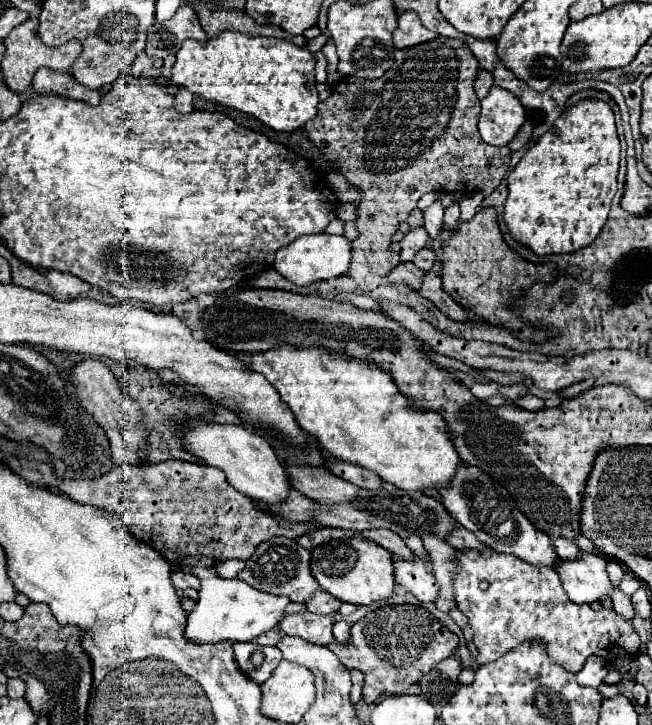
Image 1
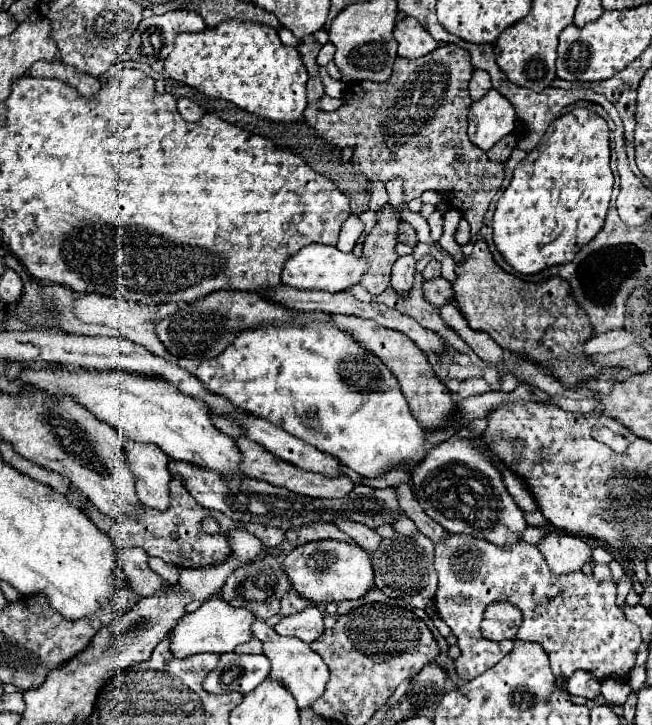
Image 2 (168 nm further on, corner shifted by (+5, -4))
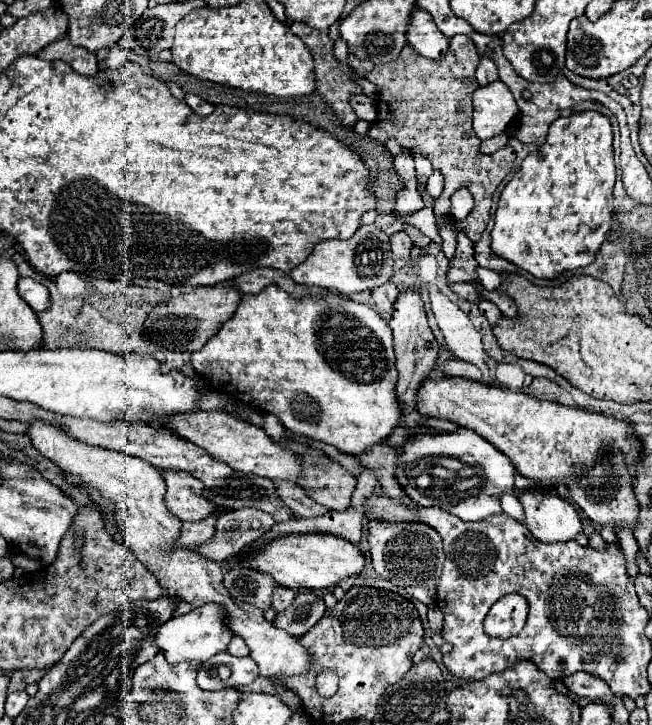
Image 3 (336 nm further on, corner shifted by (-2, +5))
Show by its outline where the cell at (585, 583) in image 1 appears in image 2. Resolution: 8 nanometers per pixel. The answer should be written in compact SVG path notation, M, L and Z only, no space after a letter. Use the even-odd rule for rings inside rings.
M549 529L537 543L555 575L581 571L591 561L591 547L577 535Z

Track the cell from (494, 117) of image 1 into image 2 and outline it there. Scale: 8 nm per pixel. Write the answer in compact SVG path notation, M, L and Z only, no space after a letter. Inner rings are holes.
M495 89L469 107L469 139L483 151L489 151L501 137L509 135L515 123L513 105Z

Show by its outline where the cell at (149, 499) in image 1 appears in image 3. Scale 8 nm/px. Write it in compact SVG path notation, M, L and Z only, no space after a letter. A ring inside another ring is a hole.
M216 508L212 512L212 516L206 516L198 522L184 522L182 520L182 528L180 528L180 536L176 540L176 546L180 548L198 548L206 542L210 542L216 534L216 520L222 514L220 508Z

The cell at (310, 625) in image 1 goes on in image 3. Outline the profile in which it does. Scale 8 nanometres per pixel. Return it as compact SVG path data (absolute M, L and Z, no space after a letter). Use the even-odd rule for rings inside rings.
M302 592L294 604L274 618L274 624L292 636L304 636L326 612L324 600L314 592Z

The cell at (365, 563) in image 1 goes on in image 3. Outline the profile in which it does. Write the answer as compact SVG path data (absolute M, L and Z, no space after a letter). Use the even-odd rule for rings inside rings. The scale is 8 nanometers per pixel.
M330 534L284 536L278 540L272 540L270 544L266 544L266 548L254 552L244 562L250 564L252 568L258 568L260 572L272 574L280 586L292 588L296 592L330 590L338 586L340 580L358 576L366 566L366 558L356 544L350 544L348 540L342 540Z

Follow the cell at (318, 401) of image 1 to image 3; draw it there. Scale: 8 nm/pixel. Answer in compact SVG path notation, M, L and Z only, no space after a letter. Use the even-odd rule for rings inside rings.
M268 286L264 288L260 294L242 294L240 306L236 310L236 314L232 316L232 320L228 320L218 334L200 350L192 354L192 366L194 370L210 380L214 386L218 386L224 392L234 392L232 396L236 400L240 400L242 404L254 406L262 412L274 414L280 418L280 422L286 426L286 430L290 430L292 434L298 436L306 436L310 440L318 440L324 444L334 446L340 452L346 454L364 454L368 452L374 444L384 442L394 428L402 426L402 418L404 418L404 410L406 406L398 400L398 392L396 392L396 382L398 382L398 370L396 370L396 354L394 354L394 340L392 340L392 330L388 328L388 322L384 318L378 316L376 310L372 310L366 304L348 300L346 296L308 296L308 298L292 298L290 294L282 292L276 286Z

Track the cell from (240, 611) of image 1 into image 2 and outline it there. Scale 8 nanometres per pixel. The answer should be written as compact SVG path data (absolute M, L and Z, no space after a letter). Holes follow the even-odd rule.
M213 595L197 611L185 613L185 617L181 617L175 623L175 627L169 631L171 653L177 659L187 659L197 653L217 653L217 655L231 653L237 645L247 643L251 639L251 621L255 621L253 613L245 609L235 609L227 605L223 597Z

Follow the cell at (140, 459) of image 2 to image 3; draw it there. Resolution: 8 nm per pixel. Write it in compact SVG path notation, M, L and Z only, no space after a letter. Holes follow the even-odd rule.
M162 470L162 478L166 482L164 502L174 516L180 520L202 520L212 512L212 502L208 502L202 494L204 484L186 474L186 472L166 472Z

